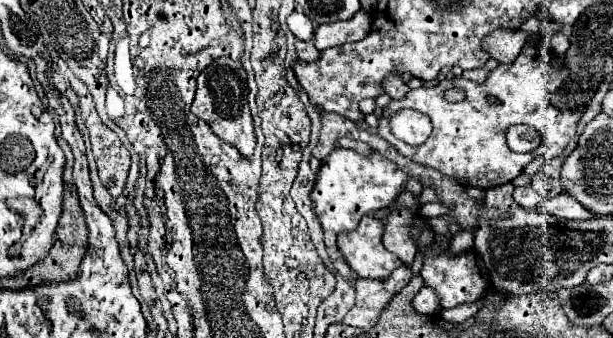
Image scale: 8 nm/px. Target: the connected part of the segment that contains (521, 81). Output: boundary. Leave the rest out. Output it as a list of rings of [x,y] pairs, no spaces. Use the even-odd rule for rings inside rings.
[[[538,40],[536,46],[526,44],[526,48],[520,52],[520,56],[514,62],[498,64],[494,70],[490,70],[490,74],[486,76],[482,84],[466,80],[466,78],[454,78],[454,80],[442,80],[434,88],[414,88],[402,100],[390,100],[388,106],[382,108],[382,114],[378,118],[380,120],[378,134],[390,144],[394,144],[398,152],[404,154],[406,158],[424,166],[436,168],[442,174],[456,178],[462,186],[476,186],[486,190],[492,186],[512,182],[528,166],[528,162],[534,156],[542,154],[546,160],[560,156],[562,150],[568,146],[568,142],[576,134],[576,126],[582,112],[570,110],[570,108],[558,110],[550,102],[548,88],[552,86],[556,78],[550,72],[554,68],[552,64],[554,64],[554,52],[550,44],[546,40]],[[452,86],[462,88],[466,92],[466,98],[462,102],[452,104],[444,100],[442,96],[444,90]],[[486,94],[496,94],[500,104],[488,104]],[[412,98],[414,98],[414,106],[412,106]],[[402,108],[416,108],[430,116],[434,130],[424,144],[410,146],[402,140],[396,140],[396,136],[390,132],[388,118],[392,112],[398,112]],[[514,124],[526,124],[538,130],[540,144],[536,146],[536,150],[528,154],[516,154],[508,150],[506,132]]]

